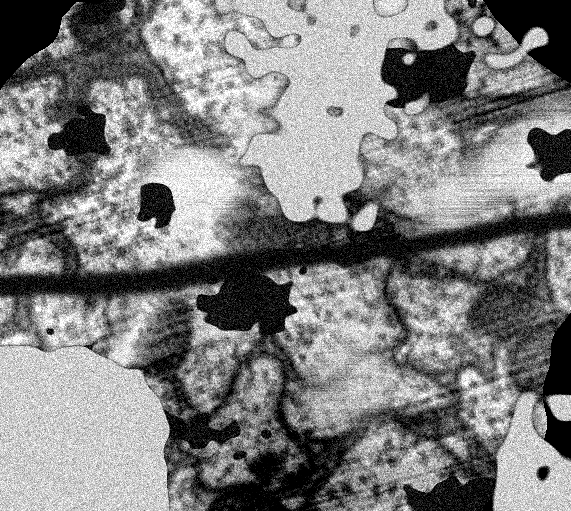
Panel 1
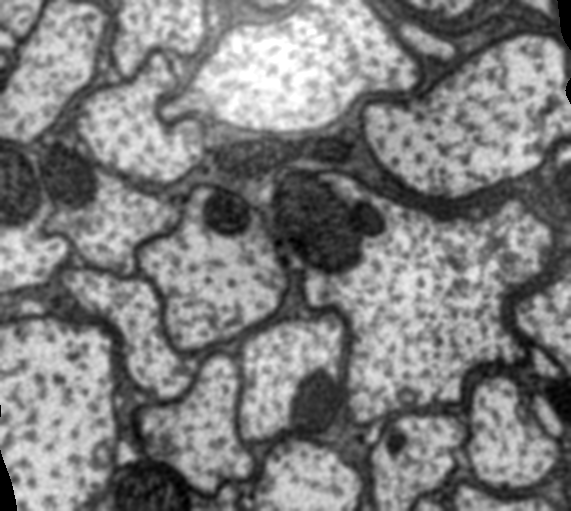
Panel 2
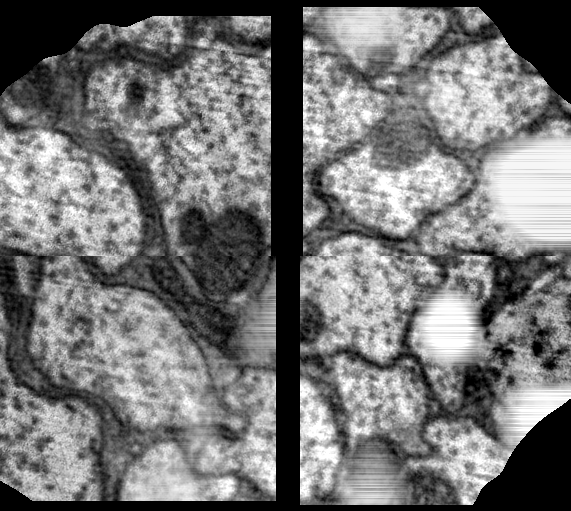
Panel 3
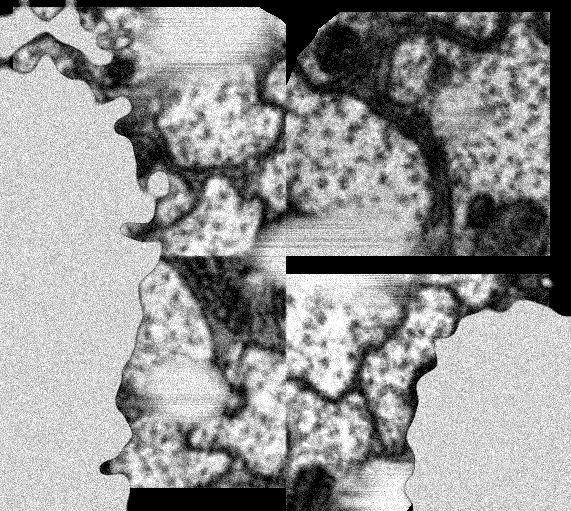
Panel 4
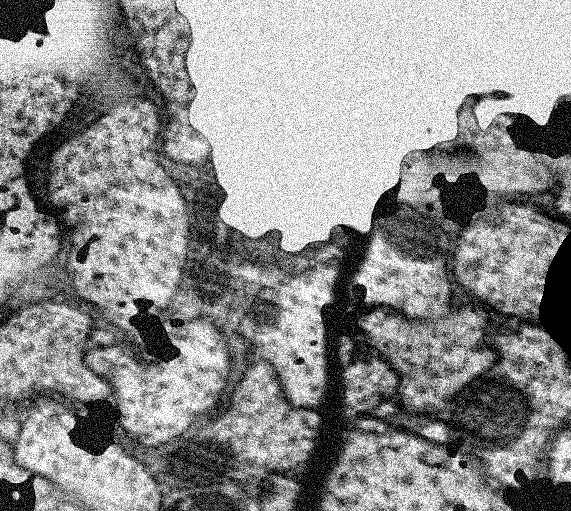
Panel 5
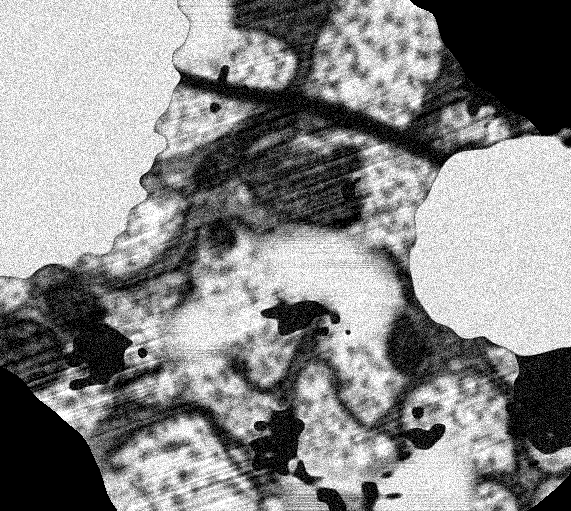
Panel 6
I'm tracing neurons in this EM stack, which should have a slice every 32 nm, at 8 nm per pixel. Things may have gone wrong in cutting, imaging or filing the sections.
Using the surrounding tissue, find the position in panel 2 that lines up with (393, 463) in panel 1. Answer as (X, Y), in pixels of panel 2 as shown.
(69, 358)

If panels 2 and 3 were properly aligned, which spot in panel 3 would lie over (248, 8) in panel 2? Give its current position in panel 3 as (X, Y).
(104, 428)

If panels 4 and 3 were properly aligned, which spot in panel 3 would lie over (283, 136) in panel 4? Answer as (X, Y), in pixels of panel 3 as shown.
(554, 100)

